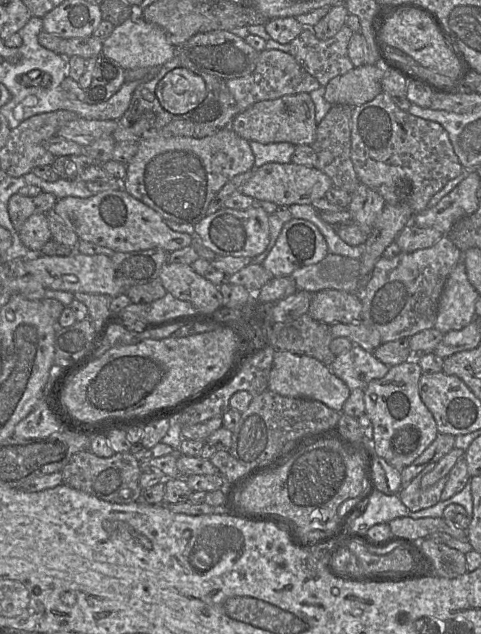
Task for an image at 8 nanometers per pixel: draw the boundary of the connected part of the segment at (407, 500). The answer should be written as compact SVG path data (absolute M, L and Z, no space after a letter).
M416 476L406 487L401 488L398 497L411 512L417 512L434 506L441 501L441 493L447 483L447 476L441 478L434 485L422 489L422 476Z

